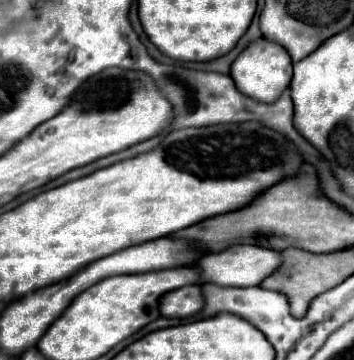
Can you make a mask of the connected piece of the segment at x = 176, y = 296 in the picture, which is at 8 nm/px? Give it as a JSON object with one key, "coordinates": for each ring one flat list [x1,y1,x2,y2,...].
{"coordinates":[[186,285,176,291,166,293,162,297,160,313,164,317,176,317,176,319,186,319,196,315,204,307,204,295,200,285]]}

